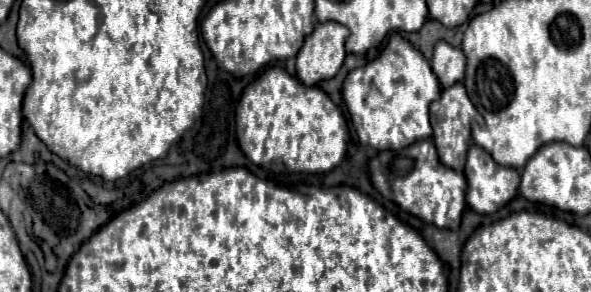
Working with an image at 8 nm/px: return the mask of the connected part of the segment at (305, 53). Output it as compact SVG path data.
M333 21L319 23L297 53L297 77L301 83L317 85L319 81L331 79L347 55L347 37L349 29L345 25Z

